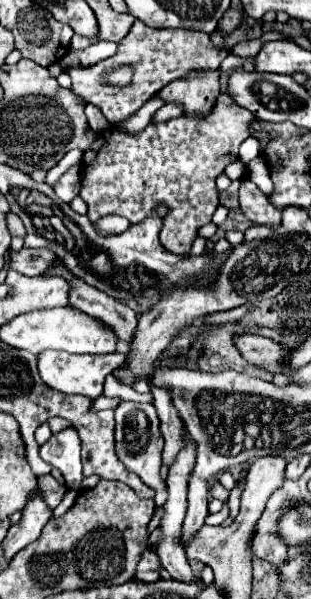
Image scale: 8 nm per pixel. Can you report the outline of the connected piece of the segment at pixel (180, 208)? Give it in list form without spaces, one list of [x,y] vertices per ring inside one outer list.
[[[219,95],[219,105],[215,105],[215,113],[207,117],[207,121],[191,121],[191,117],[177,117],[167,123],[147,125],[141,133],[121,133],[111,127],[97,135],[97,141],[83,155],[83,175],[81,175],[81,191],[79,197],[87,203],[87,217],[97,221],[105,215],[123,215],[131,223],[145,221],[151,213],[157,211],[159,205],[167,205],[167,221],[159,231],[161,245],[171,253],[189,253],[197,231],[211,221],[219,205],[219,191],[215,187],[215,179],[223,169],[237,159],[239,145],[249,137],[251,121],[255,117],[237,105],[229,95]]]

